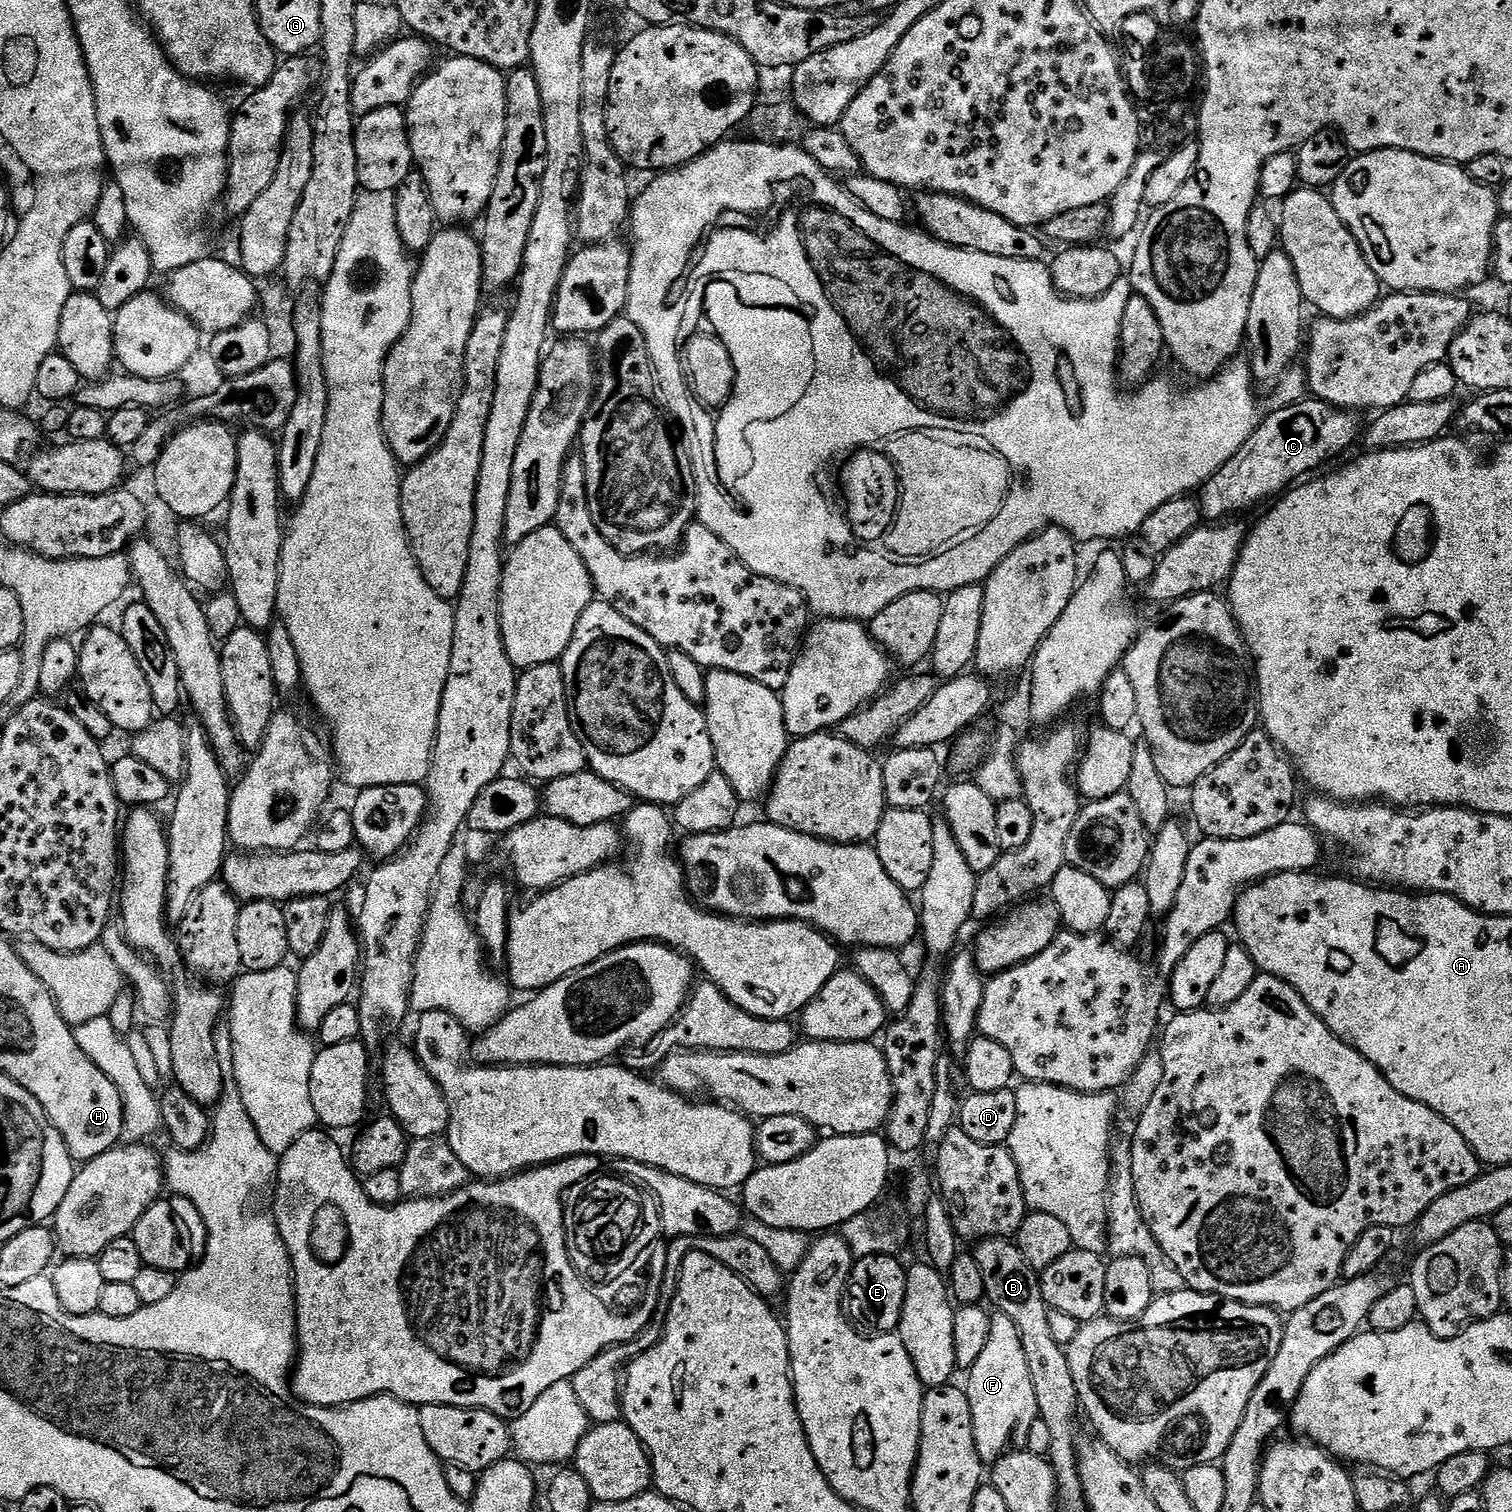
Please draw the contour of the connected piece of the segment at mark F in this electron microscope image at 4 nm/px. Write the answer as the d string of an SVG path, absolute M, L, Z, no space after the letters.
M993 1311L991 1318L990 1338L982 1349L978 1362L974 1362L974 1366L966 1372L966 1391L970 1398L970 1414L974 1418L974 1446L978 1446L980 1462L985 1466L995 1464L1013 1445L1027 1445L1030 1426L1034 1426L1040 1415L1038 1398L1034 1398L1034 1385L1030 1383L1030 1370L1026 1367L1026 1350L1022 1350L1022 1338L1018 1338L1018 1326L1014 1326L1006 1314L998 1311Z

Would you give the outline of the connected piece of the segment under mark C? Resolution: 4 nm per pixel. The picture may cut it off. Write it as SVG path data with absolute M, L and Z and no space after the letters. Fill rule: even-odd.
M1305 398L1275 410L1261 419L1242 450L1204 481L1198 492L1198 503L1205 521L1224 522L1235 517L1232 516L1235 512L1248 512L1263 500L1279 497L1301 478L1311 477L1315 468L1342 455L1362 436L1362 423L1355 411L1333 408L1325 400Z

